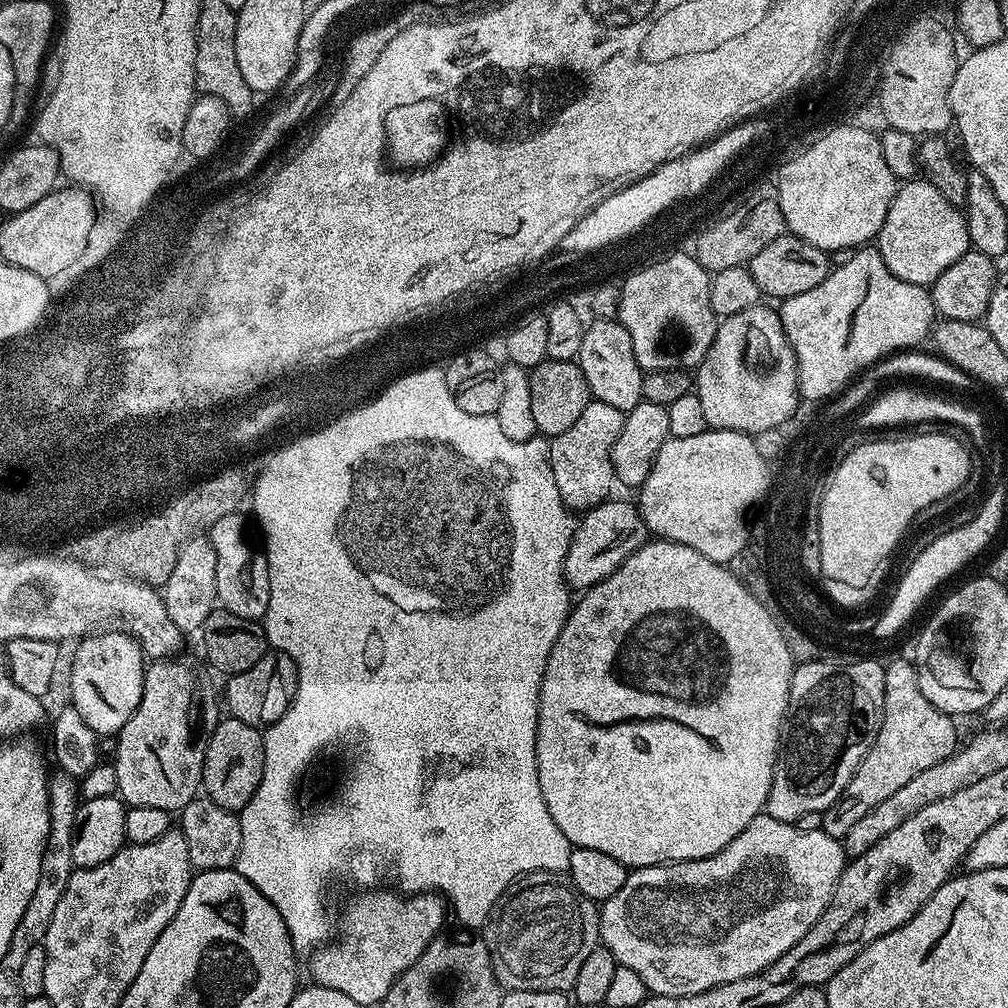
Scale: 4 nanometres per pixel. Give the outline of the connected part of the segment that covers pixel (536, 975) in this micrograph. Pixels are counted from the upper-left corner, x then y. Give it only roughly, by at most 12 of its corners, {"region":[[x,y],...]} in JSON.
{"region":[[567,883],[505,890],[482,929],[504,990],[571,993],[601,943]]}

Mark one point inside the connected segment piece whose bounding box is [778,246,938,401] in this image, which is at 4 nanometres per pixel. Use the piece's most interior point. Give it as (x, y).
(860, 314)

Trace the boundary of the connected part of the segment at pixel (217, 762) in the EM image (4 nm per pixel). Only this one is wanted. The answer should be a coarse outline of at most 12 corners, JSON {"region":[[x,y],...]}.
{"region":[[233,716],[206,746],[203,795],[239,813],[262,782],[264,732]]}

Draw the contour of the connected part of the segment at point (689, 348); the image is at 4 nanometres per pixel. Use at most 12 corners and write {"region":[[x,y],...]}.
{"region":[[684,256],[628,283],[618,319],[644,372],[699,368],[718,323]]}

